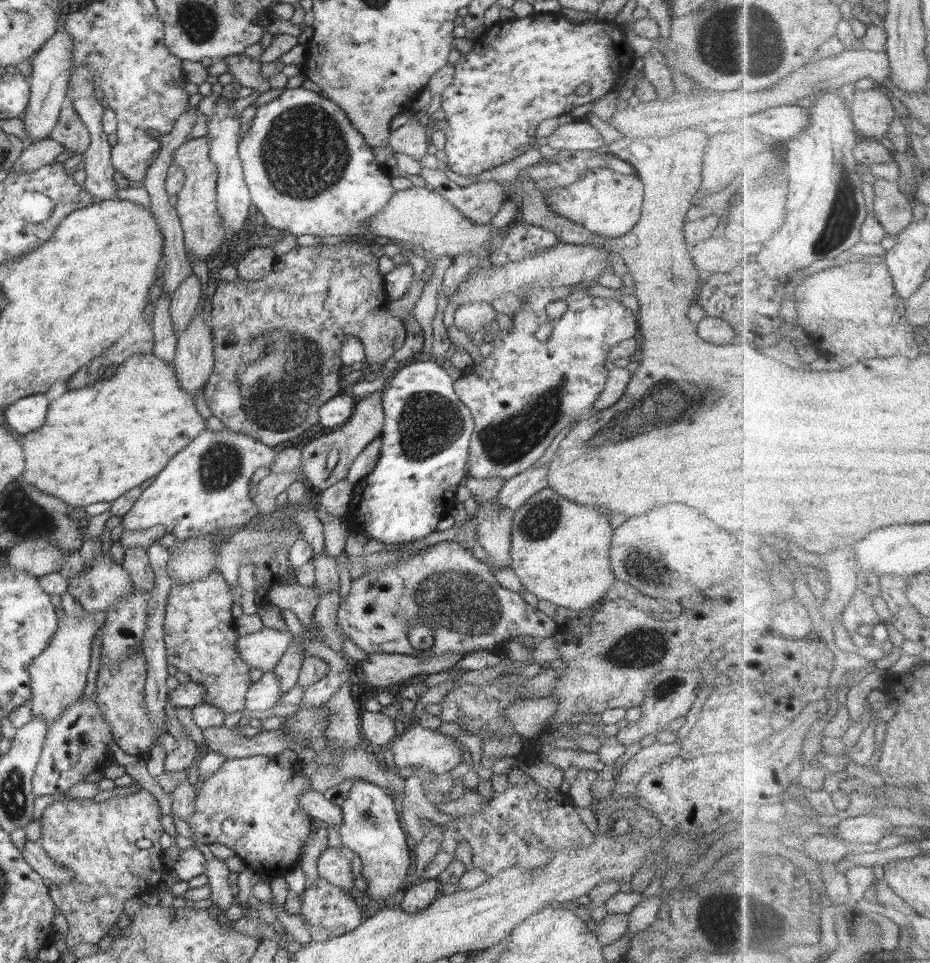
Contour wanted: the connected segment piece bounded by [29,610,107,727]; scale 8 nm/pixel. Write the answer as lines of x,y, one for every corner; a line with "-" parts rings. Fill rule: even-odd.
84,610
83,616
69,616
67,613
59,619
57,631
54,633
51,642
44,649
44,652
32,661
29,666
31,678
32,706
31,711
34,716
43,716
48,727
81,696
86,688
86,674
90,668
90,656
92,656
92,639
96,631
105,623
107,616
104,610
89,612

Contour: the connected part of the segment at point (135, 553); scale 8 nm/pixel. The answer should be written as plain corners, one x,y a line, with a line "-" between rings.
146,547
124,548
124,563
133,586
140,591
150,591
155,586
155,574
149,563

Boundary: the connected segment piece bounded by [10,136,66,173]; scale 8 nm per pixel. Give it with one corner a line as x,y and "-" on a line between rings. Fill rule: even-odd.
49,136
46,139
40,139
34,144
27,145
19,159
11,166
10,173
30,172
52,164
64,150
66,149
62,144
52,140

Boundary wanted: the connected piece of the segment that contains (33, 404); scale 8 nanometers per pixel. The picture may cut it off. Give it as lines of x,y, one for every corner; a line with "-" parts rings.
45,394
28,395
3,406
4,418
18,435
29,434
45,423
49,404

